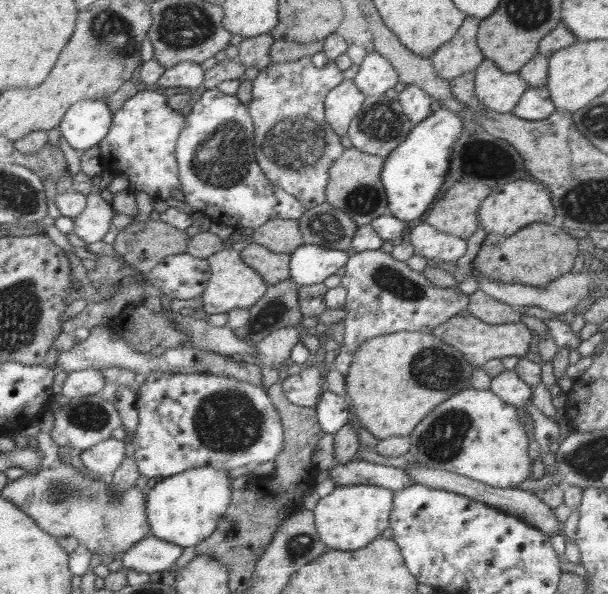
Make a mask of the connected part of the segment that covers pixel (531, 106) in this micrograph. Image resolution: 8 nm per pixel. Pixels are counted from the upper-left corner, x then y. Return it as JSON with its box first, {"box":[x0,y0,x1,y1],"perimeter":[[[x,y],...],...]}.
{"box":[512,86,557,121],"perimeter":[[[544,86],[524,91],[512,114],[520,119],[539,121],[546,119],[554,111],[557,111],[557,108],[552,104],[548,87]]]}

